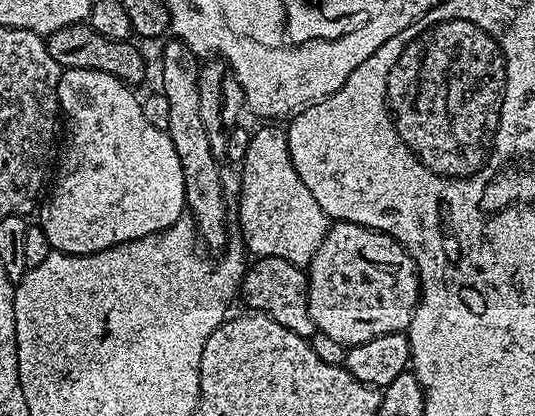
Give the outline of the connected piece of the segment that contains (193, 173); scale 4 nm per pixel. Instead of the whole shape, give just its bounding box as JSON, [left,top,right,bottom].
[160,41,229,250]

